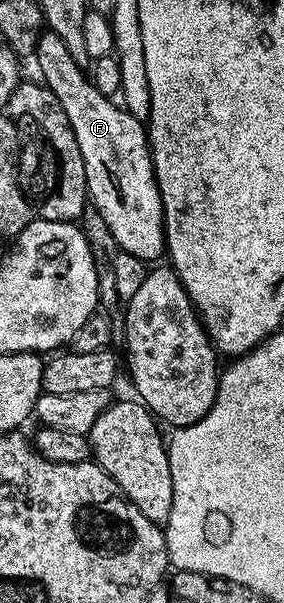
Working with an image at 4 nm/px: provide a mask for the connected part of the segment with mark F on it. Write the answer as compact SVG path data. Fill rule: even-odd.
M46 31L39 36L36 58L42 68L41 80L60 99L60 107L64 107L64 115L70 117L72 131L76 131L76 143L80 147L80 155L84 155L84 171L86 172L86 191L93 208L108 223L108 231L112 231L115 246L128 255L136 255L136 259L154 263L158 256L166 253L166 224L162 218L162 197L158 194L158 184L154 178L154 164L150 158L148 129L139 118L127 113L117 100L101 93L97 84L89 76L85 77L83 68L72 55L56 39L56 35Z

